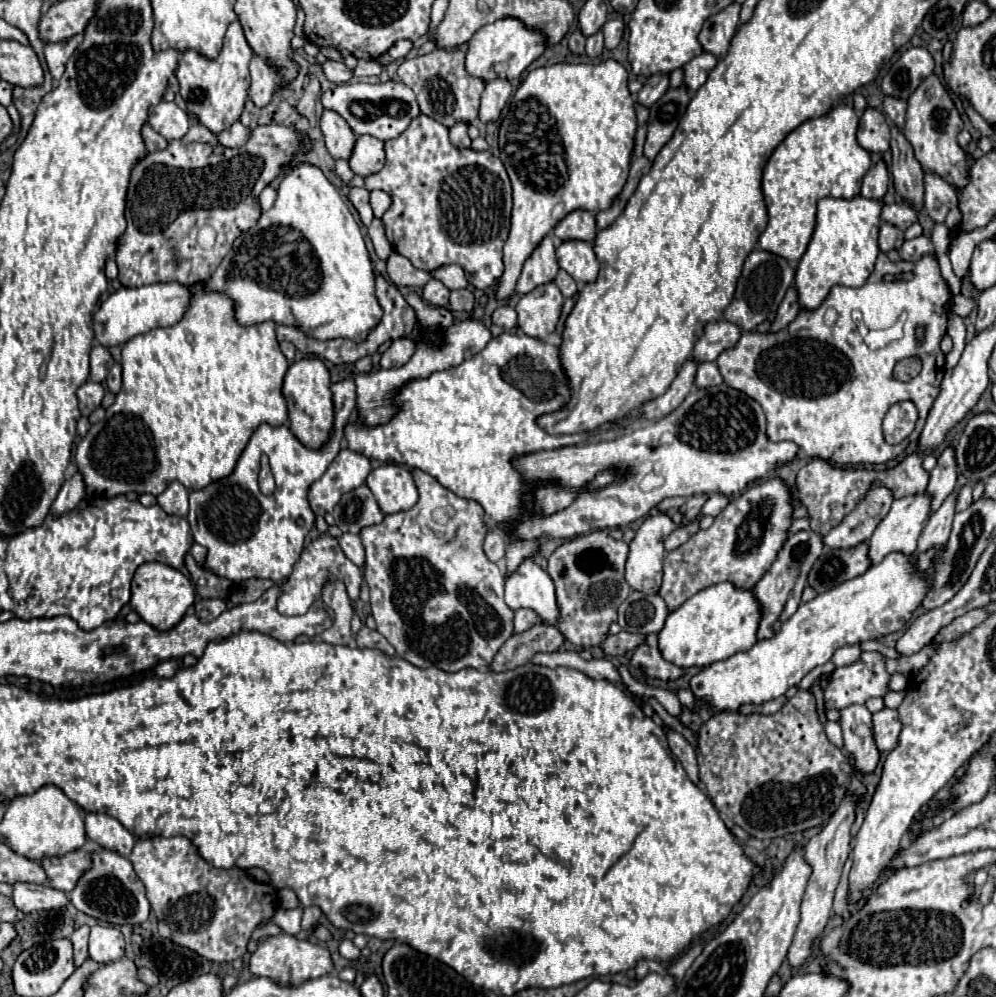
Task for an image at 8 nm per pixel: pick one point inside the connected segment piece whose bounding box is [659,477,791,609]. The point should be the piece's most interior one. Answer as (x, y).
(743, 542)

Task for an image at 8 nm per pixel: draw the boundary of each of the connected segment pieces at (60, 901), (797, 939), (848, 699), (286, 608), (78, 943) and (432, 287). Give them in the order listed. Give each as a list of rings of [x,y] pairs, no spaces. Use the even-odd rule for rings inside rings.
[[[17,881],[13,883],[13,905],[23,913],[39,909],[63,909],[63,905],[67,905],[67,895],[47,885]]]
[[[845,797],[841,801],[839,809],[833,813],[833,817],[823,827],[823,831],[819,835],[811,837],[809,843],[805,845],[803,859],[805,859],[807,865],[811,865],[811,875],[809,875],[809,883],[807,883],[805,897],[803,897],[803,903],[801,903],[801,923],[795,931],[793,943],[791,943],[789,953],[787,953],[787,961],[789,961],[791,967],[801,967],[809,959],[813,941],[823,933],[823,929],[825,929],[825,925],[831,917],[833,895],[835,895],[835,889],[837,889],[837,883],[839,883],[839,877],[841,877],[841,871],[843,871],[843,863],[845,863],[845,859],[849,857],[849,851],[851,851],[849,829],[853,825],[853,819],[855,819],[855,799]]]
[[[863,651],[861,657],[845,667],[837,667],[831,677],[829,685],[825,689],[825,707],[827,709],[845,709],[849,705],[863,705],[871,697],[883,697],[889,691],[891,675],[885,669],[885,657],[877,651]]]
[[[323,535],[317,541],[313,541],[309,547],[303,549],[301,559],[295,563],[295,569],[289,575],[289,581],[285,585],[281,585],[283,595],[279,597],[279,603],[277,603],[279,605],[279,613],[283,613],[283,615],[303,615],[313,605],[313,601],[319,599],[323,583],[331,581],[331,579],[343,579],[345,585],[347,585],[347,593],[349,593],[351,601],[359,599],[359,585],[363,581],[359,567],[353,565],[343,555],[337,539],[333,539],[329,535]]]
[[[81,925],[73,931],[71,935],[71,941],[73,941],[73,947],[75,947],[75,965],[79,967],[85,959],[87,959],[87,939],[89,939],[89,927],[87,925]]]
[[[431,279],[423,287],[423,299],[427,299],[429,303],[433,303],[437,307],[449,307],[449,293],[451,291],[437,279]]]

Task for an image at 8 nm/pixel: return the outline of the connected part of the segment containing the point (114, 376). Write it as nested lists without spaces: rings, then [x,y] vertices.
[[[115,363],[115,365],[111,367],[109,375],[107,375],[107,389],[109,389],[113,395],[117,395],[119,389],[121,389],[121,365],[119,365],[119,363]]]

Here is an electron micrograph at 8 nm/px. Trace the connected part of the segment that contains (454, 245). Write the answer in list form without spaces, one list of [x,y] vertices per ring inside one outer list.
[[[419,115],[405,133],[401,133],[397,139],[391,139],[391,141],[385,141],[385,167],[375,173],[375,175],[369,175],[365,179],[365,187],[367,191],[373,191],[373,189],[381,189],[385,191],[389,197],[391,197],[391,207],[385,211],[383,215],[383,223],[385,223],[385,231],[387,231],[387,239],[389,243],[393,245],[393,249],[397,253],[401,253],[403,257],[407,257],[417,269],[423,269],[423,271],[435,271],[439,269],[441,265],[449,265],[449,263],[457,263],[463,267],[469,283],[473,283],[477,289],[489,289],[493,287],[499,277],[503,275],[503,245],[507,241],[507,235],[509,235],[509,219],[511,219],[511,181],[507,177],[507,171],[501,163],[499,157],[495,157],[491,151],[473,151],[473,149],[457,149],[451,145],[449,141],[449,129],[445,125],[441,125],[439,121],[427,117],[427,115]]]

